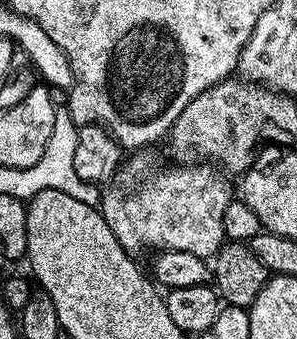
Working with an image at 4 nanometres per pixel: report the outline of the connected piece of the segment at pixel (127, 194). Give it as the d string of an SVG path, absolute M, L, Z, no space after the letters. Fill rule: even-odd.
M137 152L132 155L133 158L128 159L127 164L122 165L121 169L113 175L111 181L108 183L107 189L102 193L99 203L101 215L107 220L107 228L111 228L111 232L115 232L115 236L119 240L119 244L124 250L130 252L138 252L137 250L153 250L152 252L160 252L163 250L186 250L191 252L191 256L199 256L206 260L212 259L225 245L227 239L225 236L225 229L223 228L223 212L227 212L227 204L234 201L235 190L229 187L229 182L224 173L220 169L214 168L209 164L173 164L177 166L169 166L166 170L153 170L153 162L148 158L148 153Z

